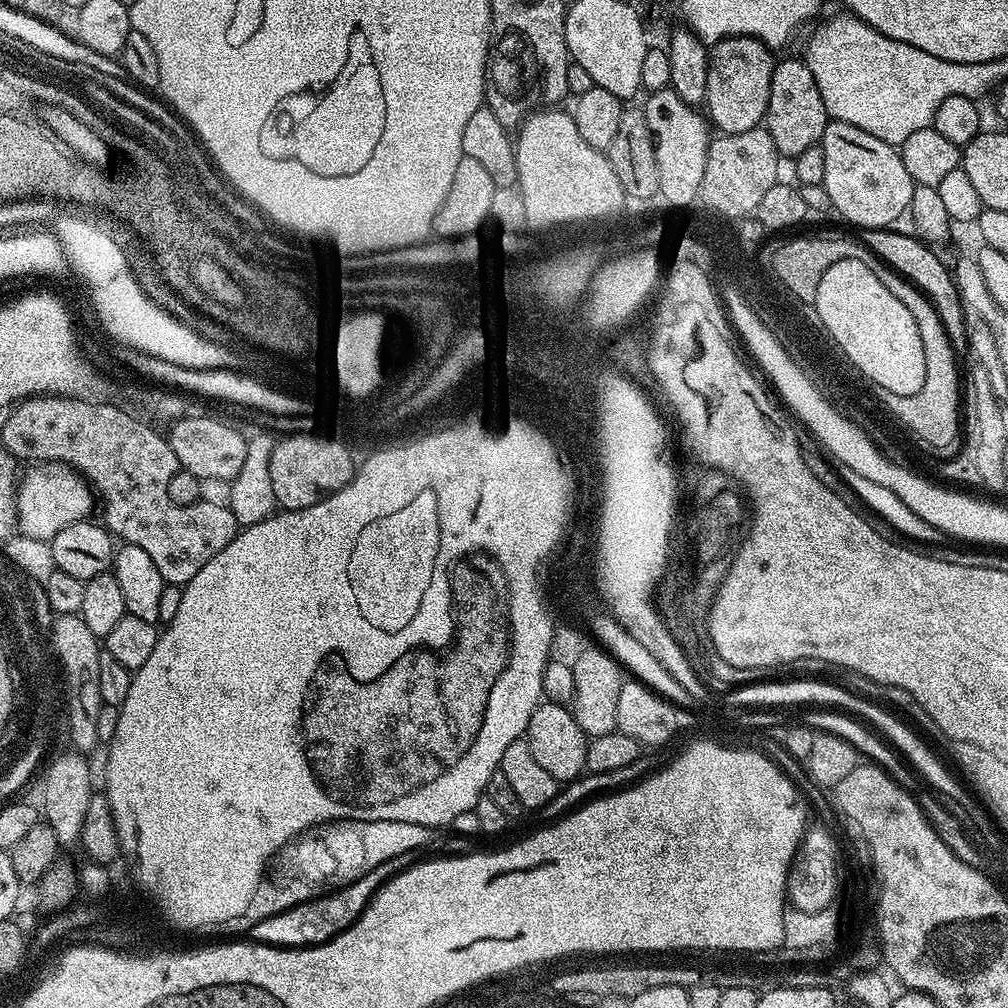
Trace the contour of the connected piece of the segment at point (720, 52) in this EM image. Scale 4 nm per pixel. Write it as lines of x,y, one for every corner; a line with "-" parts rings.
727,36
711,45
708,57
708,81
706,82
706,116
713,125
720,127
724,134
742,134
746,130
757,127
768,115
768,103
772,86
772,75
777,61
772,60
773,49
753,36

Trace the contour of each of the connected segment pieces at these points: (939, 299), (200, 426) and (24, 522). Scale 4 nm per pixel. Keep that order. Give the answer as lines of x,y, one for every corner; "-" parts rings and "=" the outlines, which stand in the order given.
872,230
867,233
866,244
879,257
883,263
908,281
932,304
941,319
942,326
948,335
948,341
952,347
952,353
958,358
969,355
968,347
968,321
963,299
959,294
959,286
953,269
944,265
944,260
935,252
937,250
931,243
925,242
916,234
900,234
889,230
=
194,414
176,420
168,429
170,430
166,432
166,439
174,450
181,469
194,474
201,482
208,480
231,482
242,470
248,441
245,433
240,433
238,429
231,428
220,420
211,420
208,416
194,416
=
44,462
33,472
23,473
16,489
17,525
21,537
52,541
54,534
75,520
93,515
94,492
79,471
55,462

